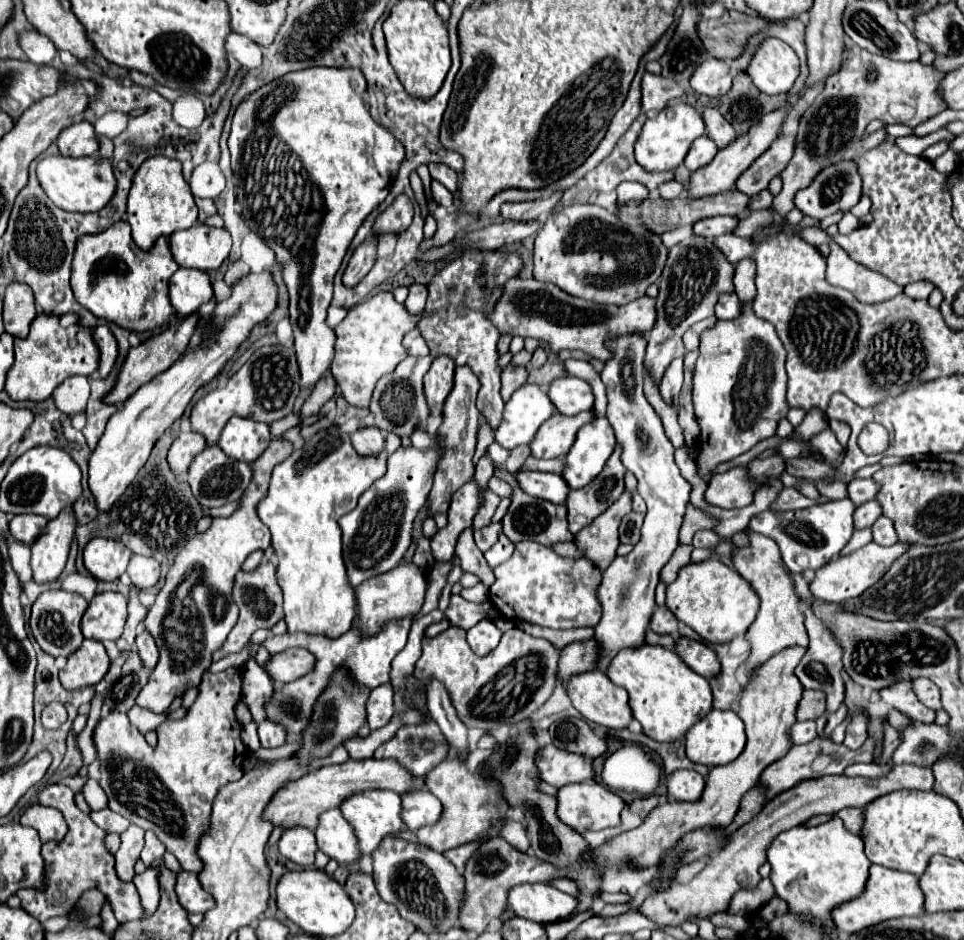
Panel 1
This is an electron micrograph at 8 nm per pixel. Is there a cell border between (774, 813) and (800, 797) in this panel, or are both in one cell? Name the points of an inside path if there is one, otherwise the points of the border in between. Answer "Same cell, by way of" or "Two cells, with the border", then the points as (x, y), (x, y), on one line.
Same cell, by way of (788, 810)

